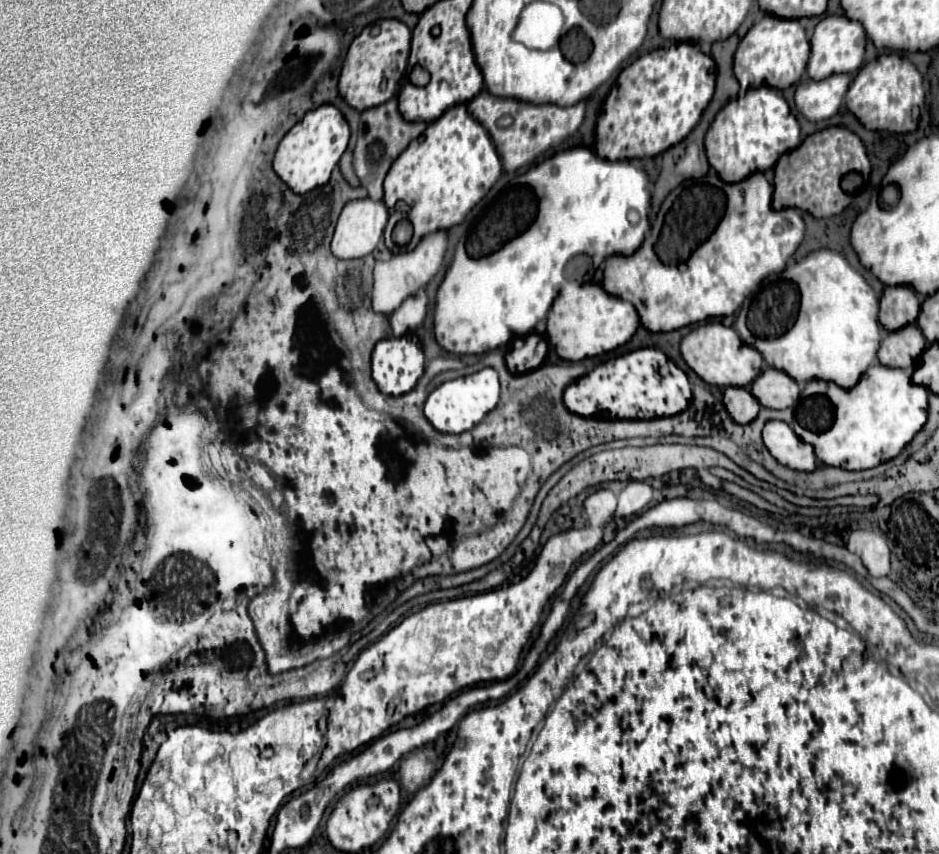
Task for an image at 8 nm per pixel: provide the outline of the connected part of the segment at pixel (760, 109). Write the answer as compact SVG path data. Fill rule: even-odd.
M771 87L749 89L743 97L729 101L713 119L705 149L709 165L725 183L739 183L755 171L767 171L775 165L781 153L795 149L801 143L801 129L789 103Z

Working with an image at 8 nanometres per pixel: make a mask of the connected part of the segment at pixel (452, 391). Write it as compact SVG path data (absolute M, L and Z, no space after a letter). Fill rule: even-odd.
M487 367L473 375L451 379L439 385L425 403L425 417L427 421L441 433L463 433L475 427L489 411L495 409L499 401L499 377L497 371Z

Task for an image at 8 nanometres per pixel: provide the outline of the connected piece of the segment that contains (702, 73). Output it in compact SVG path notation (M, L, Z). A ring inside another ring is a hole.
M689 41L673 43L665 49L655 49L639 59L635 59L631 65L627 65L621 75L617 77L609 97L603 105L603 115L597 121L595 129L595 151L601 159L607 161L621 161L621 159L641 159L641 157L653 157L663 153L665 149L677 145L681 139L685 139L691 129L699 123L701 113L705 111L707 103L713 97L715 91L715 61L699 49L699 45Z

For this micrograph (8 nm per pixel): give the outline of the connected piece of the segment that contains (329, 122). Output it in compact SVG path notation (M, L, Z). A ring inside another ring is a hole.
M321 105L309 113L283 137L277 147L273 169L295 193L307 193L329 181L333 167L347 149L351 129L343 113L335 105Z

